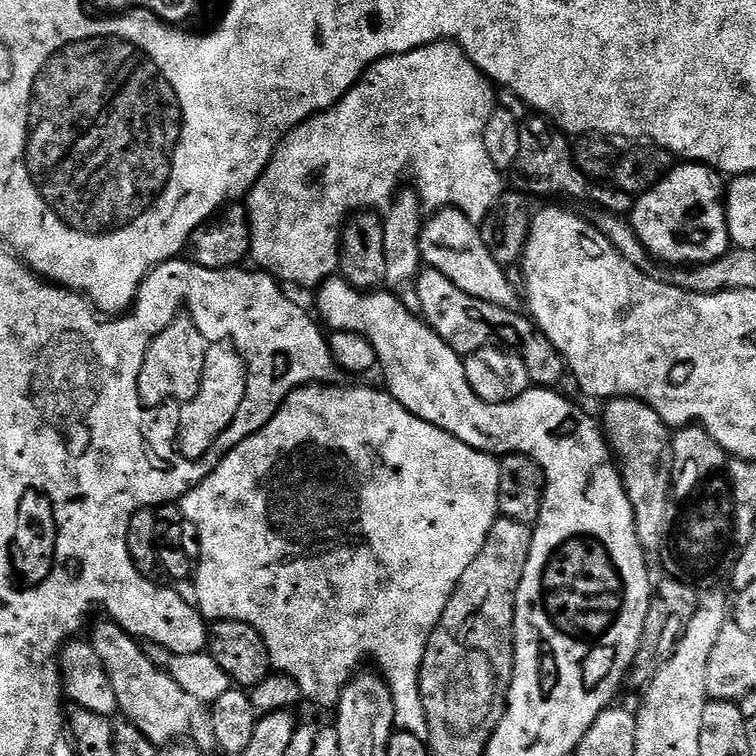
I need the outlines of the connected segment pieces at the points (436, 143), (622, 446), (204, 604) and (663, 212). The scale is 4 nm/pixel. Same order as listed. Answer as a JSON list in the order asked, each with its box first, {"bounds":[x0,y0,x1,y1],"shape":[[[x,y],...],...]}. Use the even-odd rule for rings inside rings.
[{"bounds":[246,42,506,290],"shape":[[[455,42],[427,44],[406,54],[387,56],[384,60],[379,60],[377,64],[372,65],[364,73],[364,77],[333,108],[328,108],[325,112],[317,112],[316,115],[305,120],[303,124],[293,128],[280,141],[280,145],[276,147],[276,153],[266,166],[266,170],[260,175],[258,182],[252,187],[252,191],[248,193],[246,207],[248,209],[248,220],[252,223],[252,251],[250,256],[251,259],[256,259],[255,267],[271,274],[277,281],[283,282],[285,285],[301,284],[302,287],[309,288],[309,290],[315,289],[325,280],[337,275],[340,268],[340,234],[348,217],[361,210],[387,209],[401,187],[400,179],[403,178],[404,171],[407,168],[416,175],[414,188],[419,193],[421,201],[429,209],[457,208],[466,214],[466,218],[483,222],[490,214],[492,207],[496,205],[496,199],[500,197],[500,193],[505,191],[506,188],[506,184],[500,181],[501,169],[492,167],[490,154],[486,151],[486,138],[484,137],[486,122],[490,122],[490,114],[494,111],[492,99],[496,96],[495,91],[497,92],[497,89],[494,87],[493,81],[480,72],[478,66],[474,66],[472,59]]]},{"bounds":[602,396,674,553],"shape":[[[617,396],[607,401],[603,408],[602,431],[619,467],[626,494],[630,498],[640,544],[645,553],[659,553],[668,495],[674,479],[670,426],[650,405],[643,400],[635,400],[632,396]]]},{"bounds":[178,394,500,737],"shape":[[[304,394],[288,396],[284,400],[284,404],[274,414],[274,418],[270,418],[270,422],[266,422],[266,426],[262,426],[262,430],[258,430],[255,436],[246,438],[234,450],[227,452],[221,458],[220,465],[201,484],[195,484],[178,501],[180,508],[184,511],[184,520],[196,527],[196,536],[200,539],[200,560],[198,556],[198,563],[194,568],[194,581],[196,580],[195,607],[198,609],[200,615],[204,617],[205,621],[208,622],[237,620],[238,622],[246,622],[250,626],[254,626],[254,630],[258,630],[258,634],[262,634],[262,642],[266,642],[266,650],[272,659],[273,669],[277,673],[294,678],[294,682],[298,682],[298,686],[300,687],[300,695],[305,701],[313,700],[314,703],[321,704],[322,707],[328,708],[328,710],[335,709],[336,703],[340,700],[340,691],[356,675],[358,669],[363,665],[360,663],[369,656],[377,664],[373,665],[382,673],[384,681],[390,686],[390,694],[394,698],[396,728],[415,736],[427,737],[428,723],[426,722],[426,714],[422,706],[422,694],[420,693],[420,667],[422,666],[422,658],[426,654],[426,646],[430,642],[430,634],[438,626],[438,622],[442,618],[442,610],[446,610],[446,602],[450,602],[450,598],[454,594],[454,590],[458,586],[462,574],[466,574],[466,566],[470,566],[470,562],[474,562],[474,558],[478,558],[482,546],[486,546],[486,538],[490,534],[494,522],[500,516],[500,503],[498,502],[500,460],[493,456],[491,452],[474,450],[474,446],[466,446],[466,442],[454,438],[454,434],[450,434],[444,428],[434,426],[430,422],[426,422],[422,418],[410,414],[410,410],[406,410],[394,397],[387,394],[381,394],[381,396],[300,395]]]},{"bounds":[630,163,730,264],"shape":[[[677,163],[657,184],[635,197],[630,223],[646,250],[662,264],[714,262],[730,250],[725,177],[707,164]]]}]

